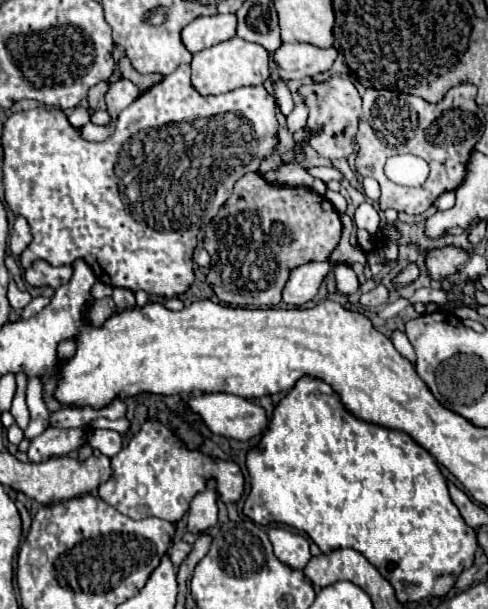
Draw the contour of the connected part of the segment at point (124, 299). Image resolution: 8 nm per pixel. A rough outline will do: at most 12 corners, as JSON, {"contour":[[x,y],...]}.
{"contour":[[113,289],[113,301],[119,311],[135,305],[135,295],[129,289]]}

